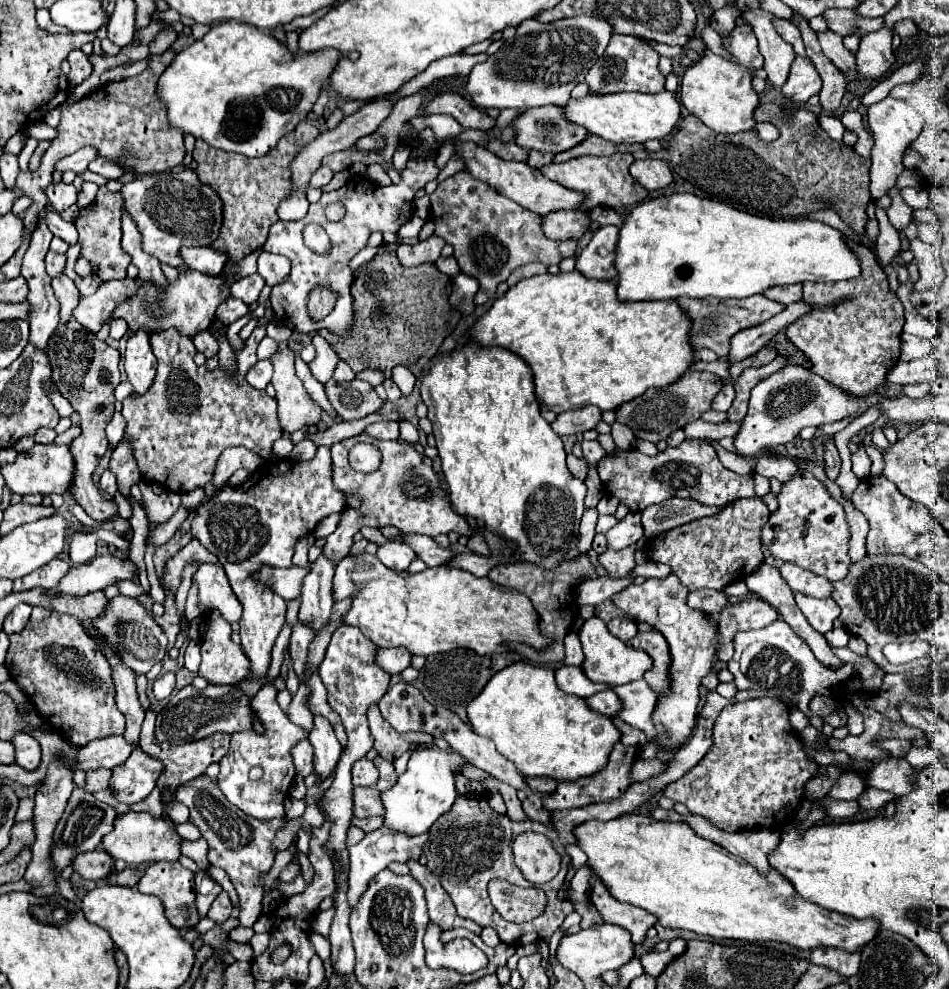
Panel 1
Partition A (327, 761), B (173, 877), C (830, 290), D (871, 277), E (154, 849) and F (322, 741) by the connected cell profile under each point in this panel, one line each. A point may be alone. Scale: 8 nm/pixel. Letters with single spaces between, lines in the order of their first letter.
A F
B
C D
E

